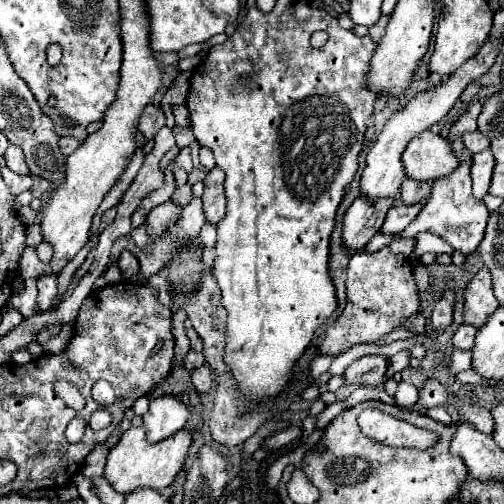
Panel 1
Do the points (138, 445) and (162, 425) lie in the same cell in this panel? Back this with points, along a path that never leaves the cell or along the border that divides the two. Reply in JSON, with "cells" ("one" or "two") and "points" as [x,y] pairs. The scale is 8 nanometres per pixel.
{"cells":"two","points":[[142,427],[144,427],[148,442],[152,444],[173,436],[178,430],[185,429]]}

